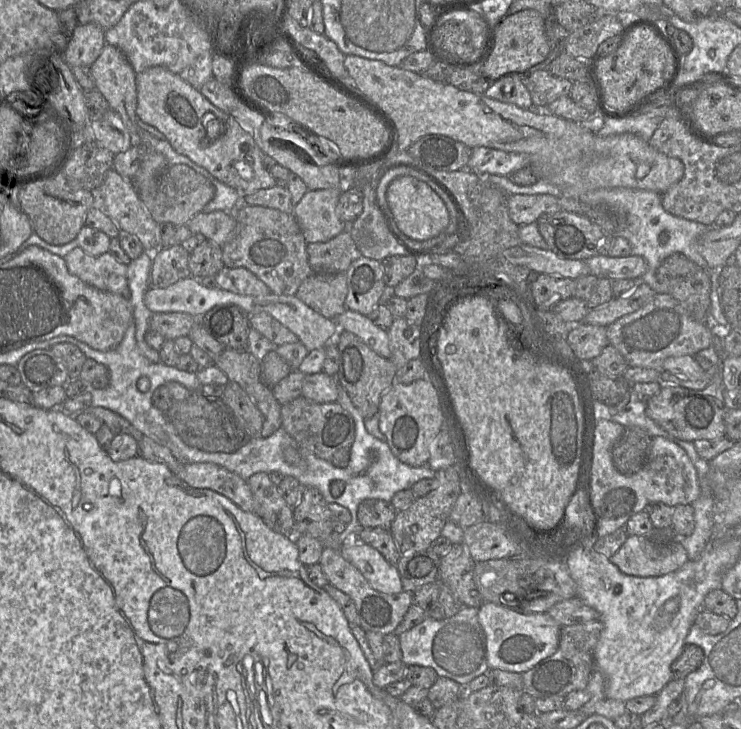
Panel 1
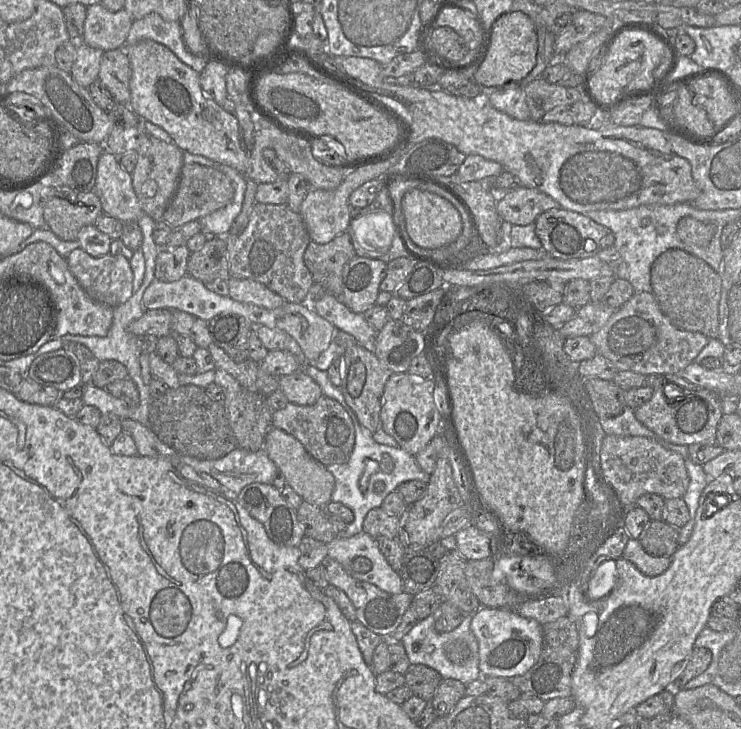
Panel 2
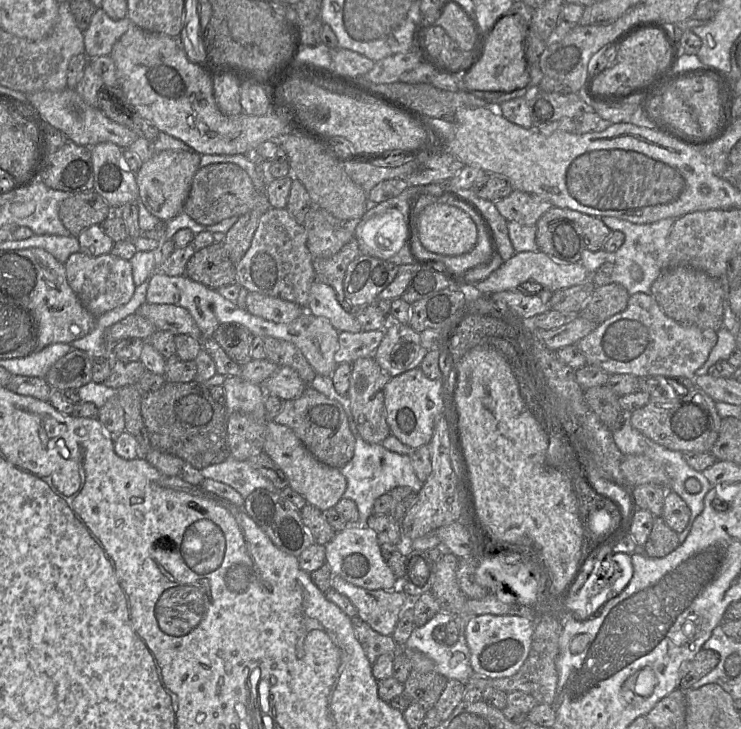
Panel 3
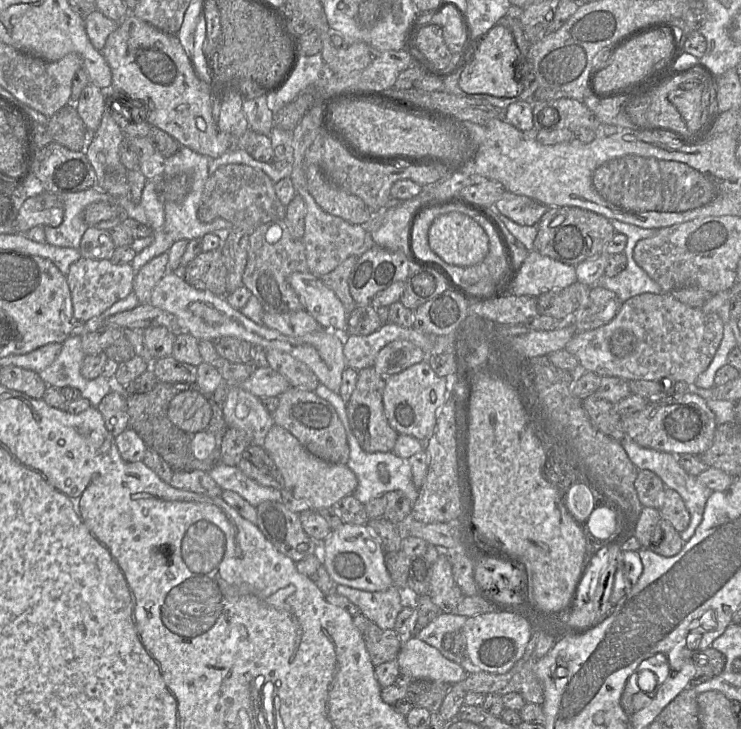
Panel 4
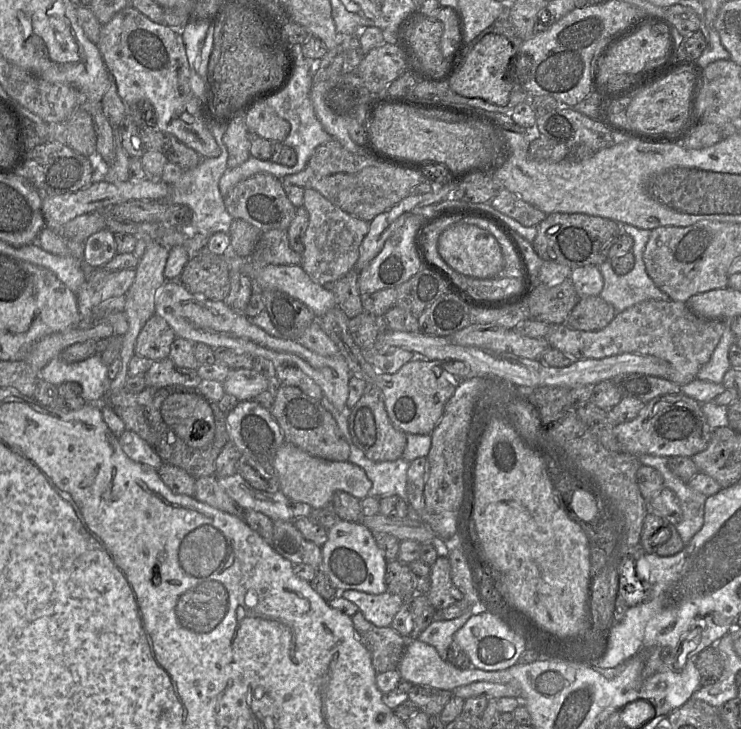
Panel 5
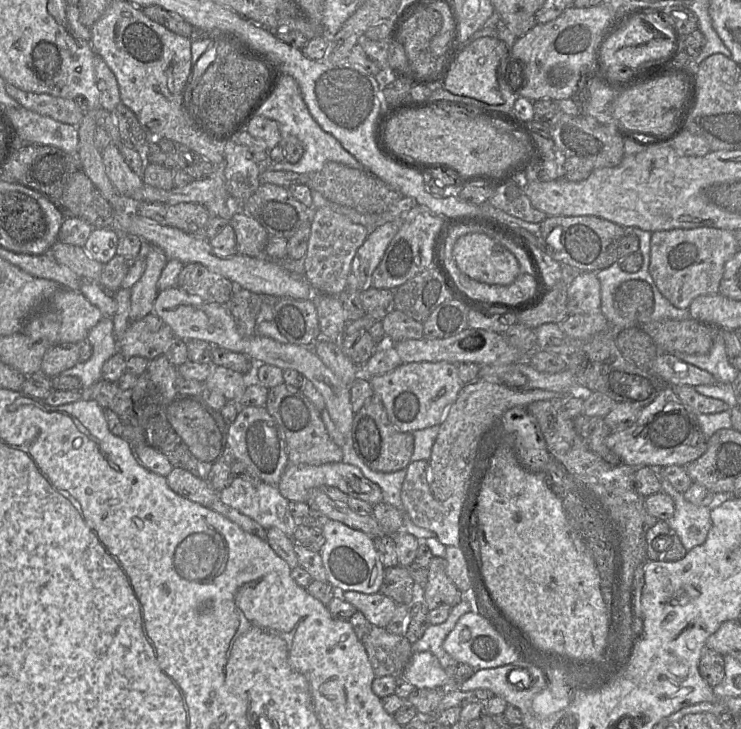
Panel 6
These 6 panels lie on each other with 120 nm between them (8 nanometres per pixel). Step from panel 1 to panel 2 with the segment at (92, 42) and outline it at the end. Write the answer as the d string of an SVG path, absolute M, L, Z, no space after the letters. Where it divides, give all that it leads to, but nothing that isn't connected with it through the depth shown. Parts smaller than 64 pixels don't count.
M80 40L76 60L71 69L72 78L77 84L88 89L98 79L103 53L104 51L90 47Z

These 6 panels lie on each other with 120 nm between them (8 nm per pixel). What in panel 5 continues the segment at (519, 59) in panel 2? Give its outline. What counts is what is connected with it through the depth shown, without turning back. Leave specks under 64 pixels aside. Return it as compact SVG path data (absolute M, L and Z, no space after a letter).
M486 34L472 49L469 50L464 61L449 79L450 88L457 94L468 98L481 98L498 106L508 104L509 96L513 90L513 78L516 74L516 62L513 58L515 49L510 41L499 34Z

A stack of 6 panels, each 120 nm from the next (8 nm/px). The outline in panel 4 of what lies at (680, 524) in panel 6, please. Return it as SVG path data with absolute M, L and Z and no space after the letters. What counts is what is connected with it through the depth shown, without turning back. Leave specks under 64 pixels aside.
M627 437L619 442L621 442L629 459L638 470L646 469L654 472L661 478L666 488L675 490L682 497L684 504L690 514L690 523L688 527L680 533L680 537L685 544L694 535L697 527L701 523L706 502L713 491L701 483L697 476L688 474L679 464L678 456L671 453L642 447Z

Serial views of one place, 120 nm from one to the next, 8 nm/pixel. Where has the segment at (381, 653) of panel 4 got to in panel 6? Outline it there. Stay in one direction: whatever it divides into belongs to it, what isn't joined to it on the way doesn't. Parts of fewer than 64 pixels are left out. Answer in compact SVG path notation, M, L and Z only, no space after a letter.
M359 611L349 621L368 654L375 676L401 677L414 653L408 639L370 623Z

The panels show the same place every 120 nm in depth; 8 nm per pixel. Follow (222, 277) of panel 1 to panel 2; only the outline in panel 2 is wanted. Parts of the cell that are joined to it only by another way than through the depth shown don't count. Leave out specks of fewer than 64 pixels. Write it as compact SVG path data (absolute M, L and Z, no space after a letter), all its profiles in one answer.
M230 277L227 280L229 296L239 302L254 304L266 309L282 306L286 300L264 284L251 280Z

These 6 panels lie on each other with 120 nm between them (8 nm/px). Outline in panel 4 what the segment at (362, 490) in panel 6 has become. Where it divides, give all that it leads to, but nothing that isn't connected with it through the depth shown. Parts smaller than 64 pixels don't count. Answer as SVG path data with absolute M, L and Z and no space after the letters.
M274 424L268 431L263 448L274 461L284 480L284 488L295 498L304 499L313 510L331 508L343 497L352 495L358 480L344 464L327 463L308 452L290 432Z

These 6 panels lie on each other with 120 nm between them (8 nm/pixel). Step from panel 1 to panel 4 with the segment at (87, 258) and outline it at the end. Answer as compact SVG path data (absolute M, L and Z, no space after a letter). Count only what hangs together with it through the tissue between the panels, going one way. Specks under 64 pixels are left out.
M81 257L70 265L66 280L74 317L85 323L133 292L134 271L131 264L117 265L110 259L91 260Z

